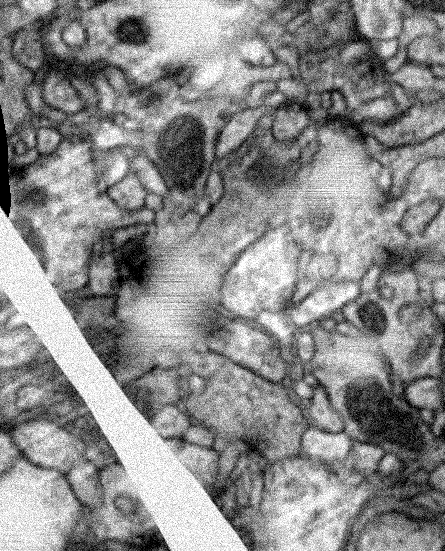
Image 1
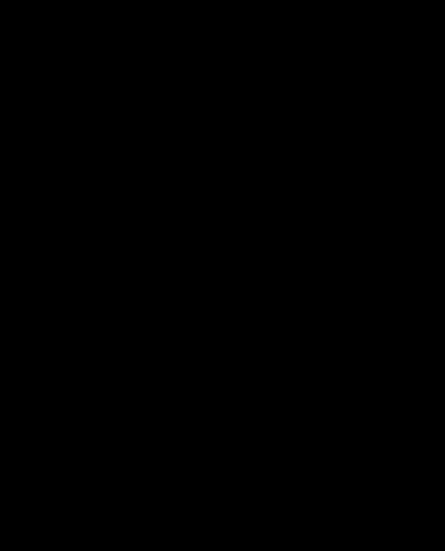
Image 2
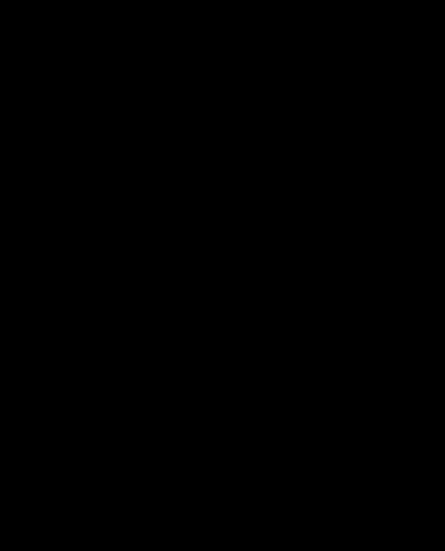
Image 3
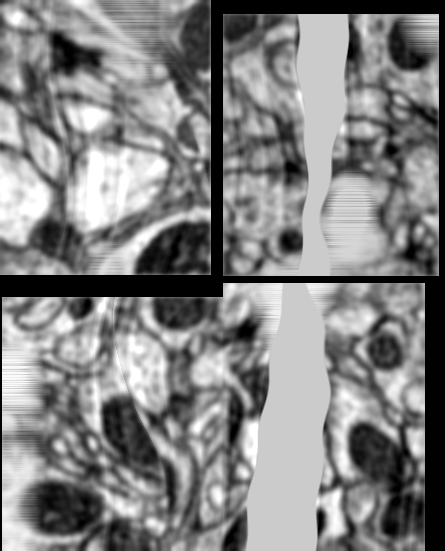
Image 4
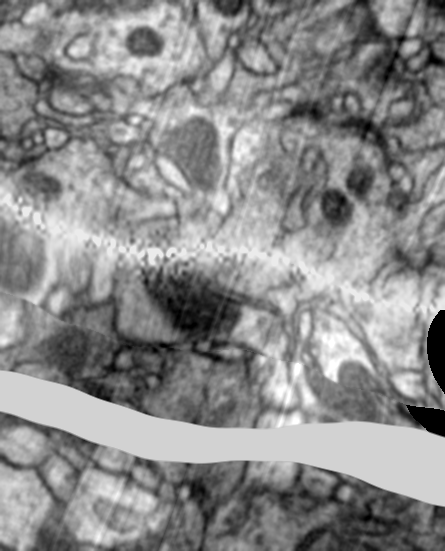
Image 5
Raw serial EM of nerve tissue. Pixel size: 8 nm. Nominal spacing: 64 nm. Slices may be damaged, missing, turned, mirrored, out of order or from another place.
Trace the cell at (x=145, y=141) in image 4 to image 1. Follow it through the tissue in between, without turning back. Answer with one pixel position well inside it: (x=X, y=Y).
(x=199, y=436)

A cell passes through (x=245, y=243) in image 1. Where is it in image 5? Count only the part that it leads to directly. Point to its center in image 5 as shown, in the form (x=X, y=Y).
(x=258, y=222)

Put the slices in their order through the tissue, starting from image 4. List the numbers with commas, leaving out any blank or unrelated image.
4, 5, 1

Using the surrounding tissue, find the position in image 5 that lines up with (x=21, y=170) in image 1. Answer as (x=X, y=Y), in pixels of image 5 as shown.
(x=30, y=162)

